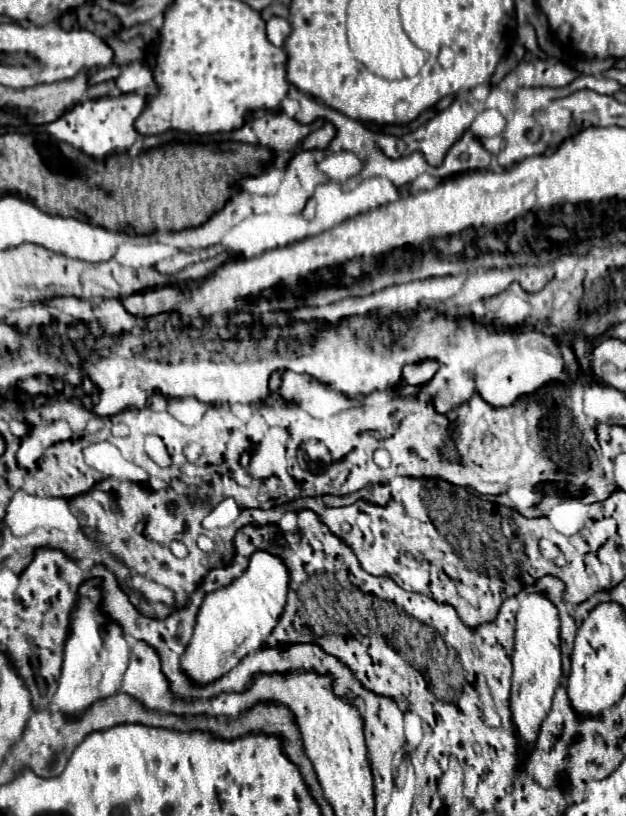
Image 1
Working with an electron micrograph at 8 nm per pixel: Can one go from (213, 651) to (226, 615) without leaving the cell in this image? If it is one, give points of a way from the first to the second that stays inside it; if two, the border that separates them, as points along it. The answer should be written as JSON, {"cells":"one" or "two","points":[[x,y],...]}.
{"cells":"one","points":[[217,631]]}

